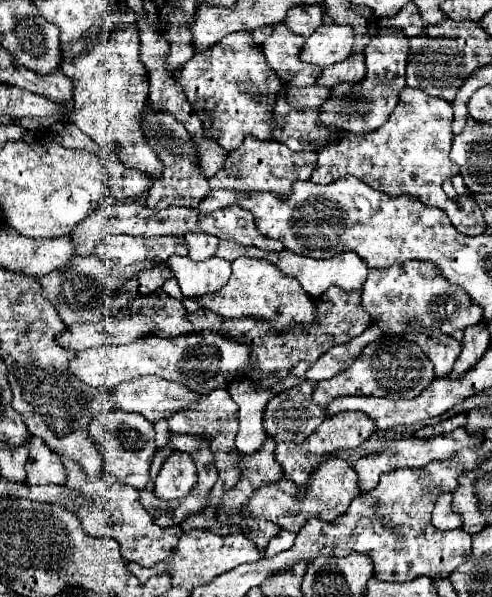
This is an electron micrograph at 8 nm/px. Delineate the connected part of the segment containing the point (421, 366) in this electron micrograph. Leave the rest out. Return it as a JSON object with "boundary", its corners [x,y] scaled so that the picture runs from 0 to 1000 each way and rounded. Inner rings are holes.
{"boundary":[[[791,561],[750,575],[734,595],[713,608],[709,618],[685,625],[673,635],[644,642],[636,655],[636,672],[644,678],[665,678],[685,662],[758,662],[787,668],[839,668],[880,638],[880,611],[864,598],[852,578],[827,571],[815,561]]]}

